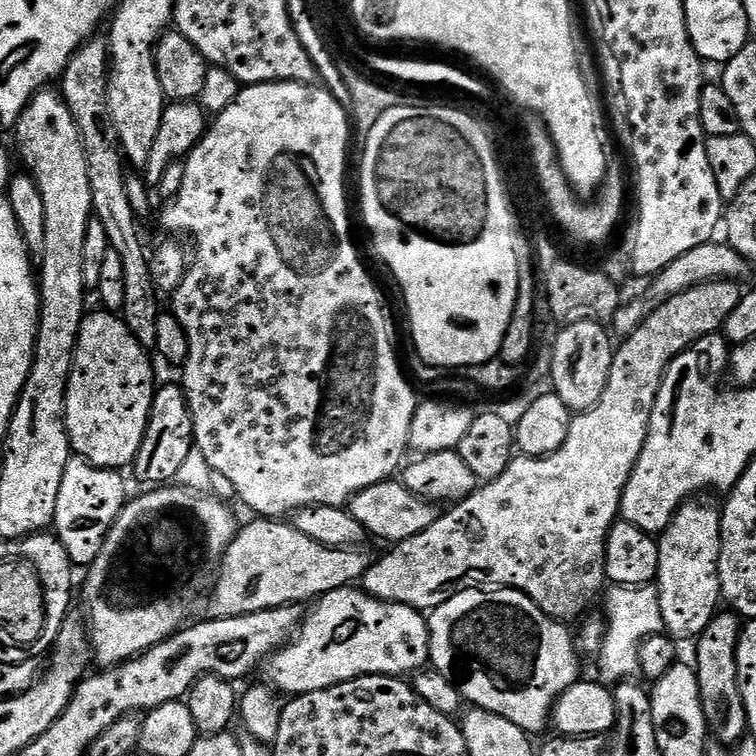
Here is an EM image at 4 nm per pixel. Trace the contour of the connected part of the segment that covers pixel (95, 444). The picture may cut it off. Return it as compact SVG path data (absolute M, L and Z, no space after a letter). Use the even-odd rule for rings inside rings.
M89 311L80 327L78 346L66 390L64 424L68 427L68 441L72 443L72 451L79 459L88 460L99 468L124 470L127 464L129 467L135 461L142 446L152 409L152 395L156 393L158 380L152 377L149 353L137 342L134 334L130 334L123 319L111 311L99 311Z

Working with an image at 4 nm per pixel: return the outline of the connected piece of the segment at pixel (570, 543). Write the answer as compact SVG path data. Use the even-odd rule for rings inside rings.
M710 280L707 284L698 284L682 294L672 296L664 303L656 305L652 309L652 313L640 323L638 330L634 330L634 334L625 336L619 341L618 347L612 354L610 378L606 382L606 390L602 390L602 398L598 398L598 402L588 412L573 415L572 425L566 434L566 442L562 442L562 446L558 450L554 450L554 454L545 457L517 455L510 462L510 466L506 466L506 470L502 470L502 474L498 474L498 478L481 483L476 491L471 492L466 499L461 500L459 504L451 505L432 526L422 530L422 534L418 534L414 538L406 538L401 544L397 544L391 550L388 550L392 552L386 553L381 560L380 557L373 559L362 581L363 591L367 592L369 596L386 602L394 602L395 604L411 606L421 610L431 610L442 606L442 602L446 602L455 592L466 588L482 588L485 590L513 588L530 597L546 615L554 620L569 622L568 620L578 617L593 600L594 596L600 590L603 591L606 582L605 542L608 540L610 529L620 516L620 503L622 502L624 487L638 462L638 454L642 454L642 446L648 437L650 414L654 410L654 402L660 389L660 381L664 378L664 371L666 371L673 358L687 352L696 341L710 335L712 332L720 332L723 329L725 318L732 313L734 306L738 306L742 295L741 289L736 288L739 287L735 283L726 280Z

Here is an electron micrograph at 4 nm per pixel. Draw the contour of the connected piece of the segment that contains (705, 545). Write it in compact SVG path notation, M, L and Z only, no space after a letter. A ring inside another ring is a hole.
M693 498L683 504L676 517L668 523L659 537L658 574L654 581L660 594L664 632L677 642L695 641L710 626L722 604L720 594L720 513L721 509L712 504L703 504L703 499Z

